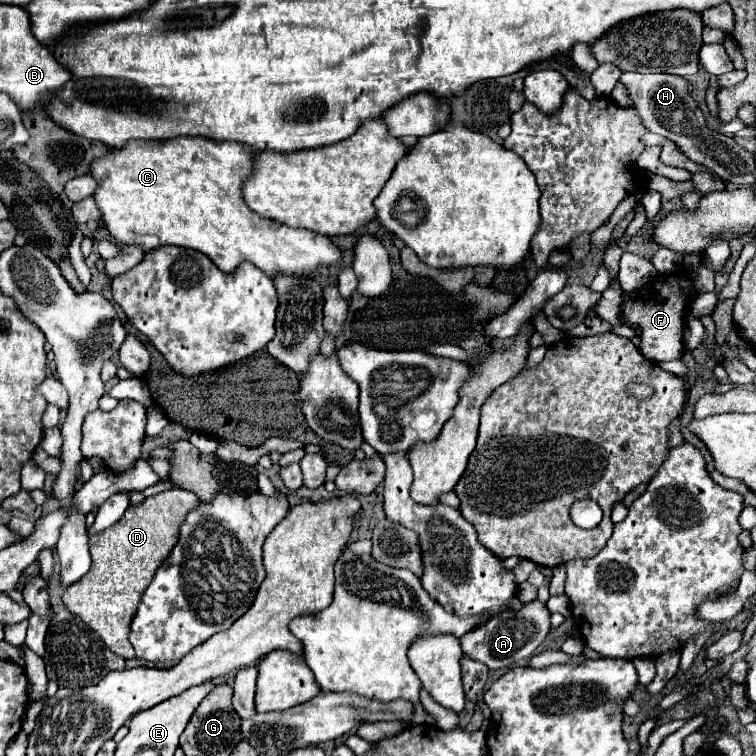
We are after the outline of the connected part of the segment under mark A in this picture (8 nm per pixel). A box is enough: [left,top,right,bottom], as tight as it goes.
[459,601,551,671]

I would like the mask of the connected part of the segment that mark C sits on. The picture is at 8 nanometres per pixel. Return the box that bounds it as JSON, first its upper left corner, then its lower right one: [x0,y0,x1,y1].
[91,137,341,277]

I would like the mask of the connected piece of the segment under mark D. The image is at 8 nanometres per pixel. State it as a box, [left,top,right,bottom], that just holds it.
[63,487,199,659]

